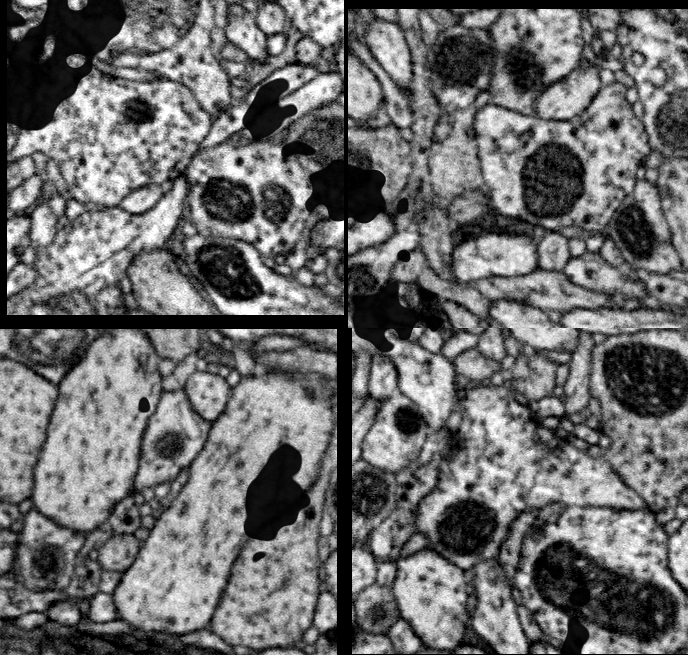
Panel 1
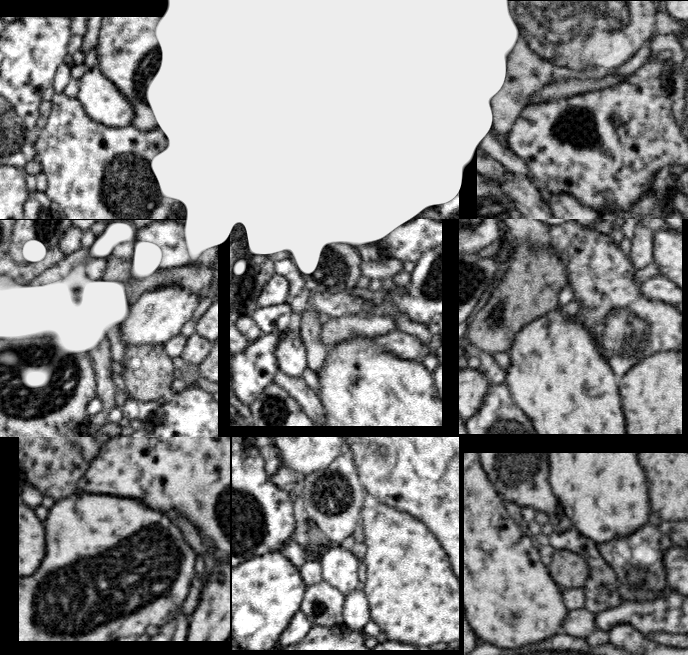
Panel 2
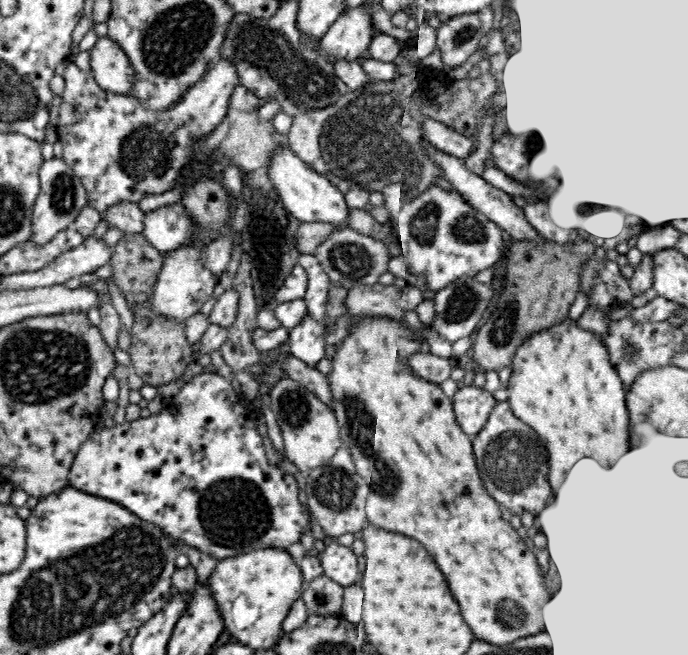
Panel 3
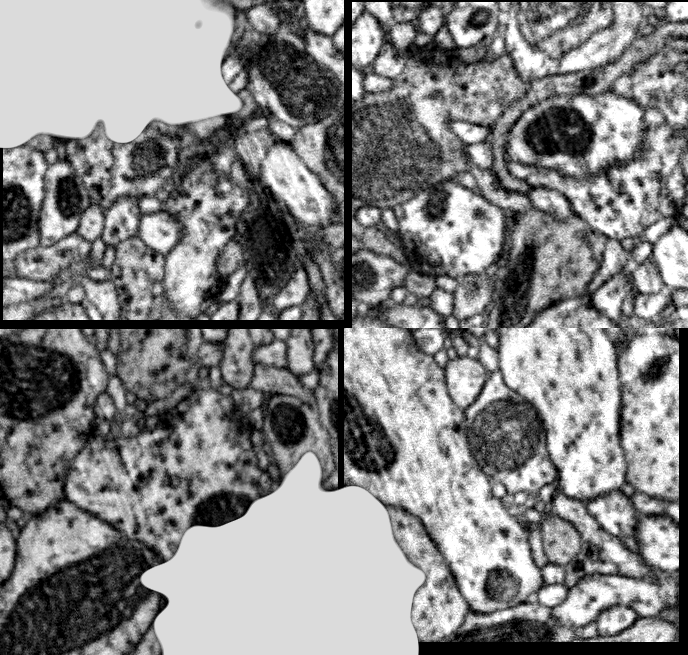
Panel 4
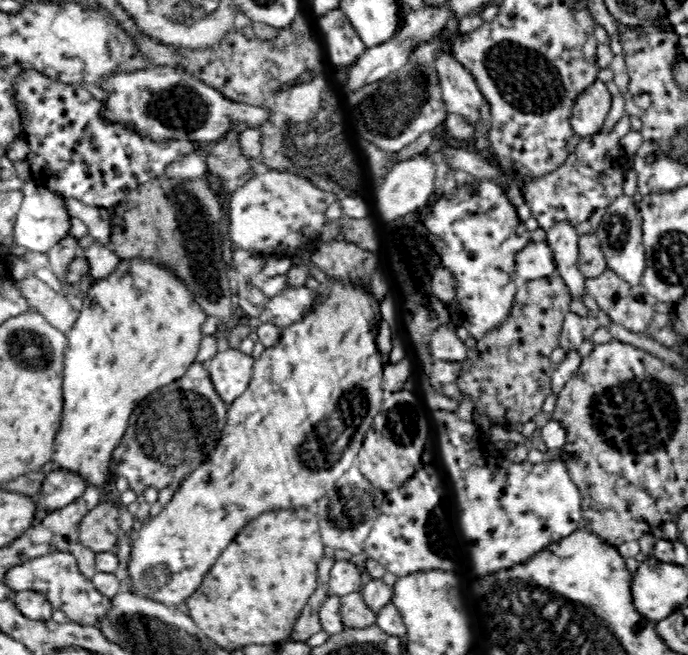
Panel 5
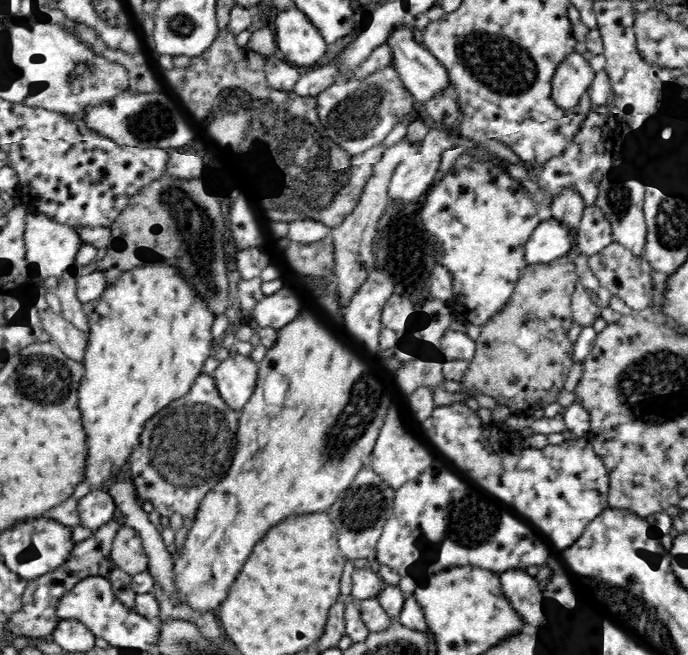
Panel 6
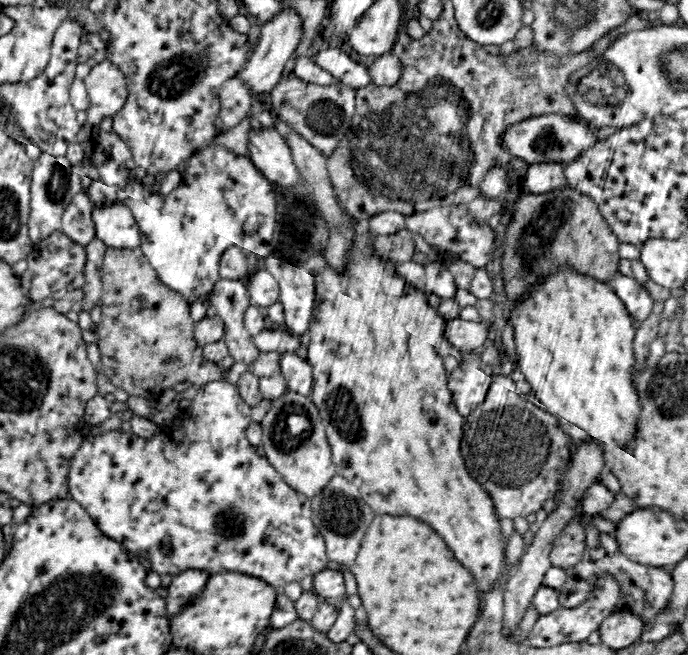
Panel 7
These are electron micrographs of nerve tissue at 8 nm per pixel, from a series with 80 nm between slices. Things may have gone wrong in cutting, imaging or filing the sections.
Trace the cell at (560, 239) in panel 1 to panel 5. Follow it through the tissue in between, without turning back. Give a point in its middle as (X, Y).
(563, 239)

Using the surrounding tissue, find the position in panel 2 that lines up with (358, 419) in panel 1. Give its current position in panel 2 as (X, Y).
(319, 409)

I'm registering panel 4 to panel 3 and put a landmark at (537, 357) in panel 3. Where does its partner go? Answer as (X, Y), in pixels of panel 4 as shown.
(529, 329)

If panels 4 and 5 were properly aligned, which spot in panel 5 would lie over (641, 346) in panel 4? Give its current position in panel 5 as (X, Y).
(45, 324)

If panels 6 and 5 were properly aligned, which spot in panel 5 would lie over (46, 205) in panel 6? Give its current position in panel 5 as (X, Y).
(46, 182)

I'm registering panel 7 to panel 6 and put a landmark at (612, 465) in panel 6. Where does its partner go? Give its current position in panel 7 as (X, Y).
(64, 456)

